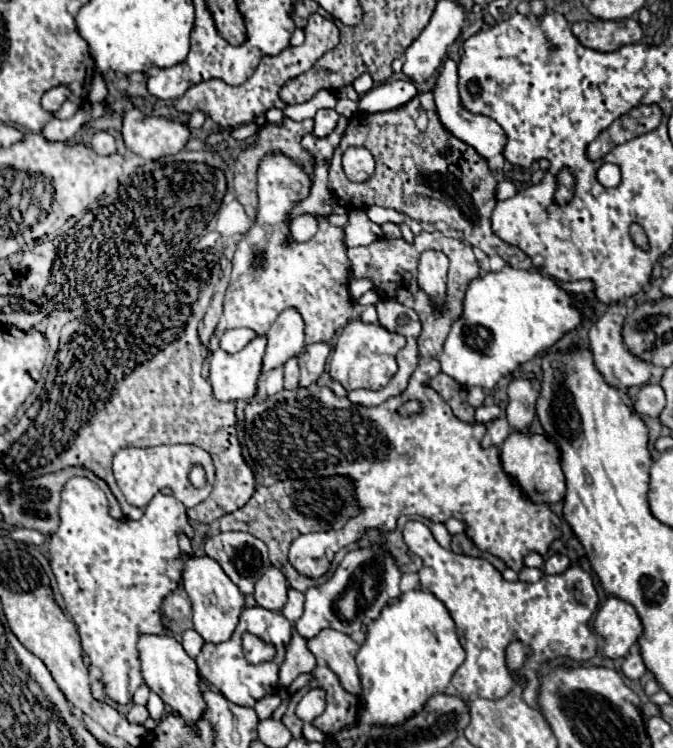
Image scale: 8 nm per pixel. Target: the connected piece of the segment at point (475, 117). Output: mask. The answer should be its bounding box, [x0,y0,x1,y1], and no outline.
[433,60,505,158]

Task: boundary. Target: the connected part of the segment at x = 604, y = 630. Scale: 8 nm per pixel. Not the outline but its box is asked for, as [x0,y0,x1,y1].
[593,596,643,660]

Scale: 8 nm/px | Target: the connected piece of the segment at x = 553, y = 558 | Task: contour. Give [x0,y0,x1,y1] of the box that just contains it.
[545,554,569,574]

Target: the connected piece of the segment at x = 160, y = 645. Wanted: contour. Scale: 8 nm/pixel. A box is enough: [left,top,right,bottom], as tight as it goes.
[139,634,205,732]

